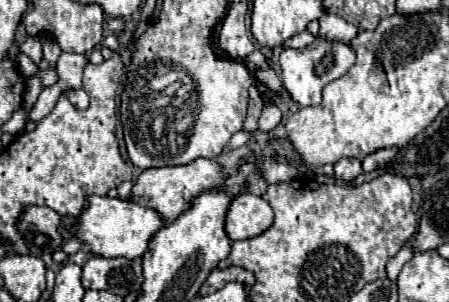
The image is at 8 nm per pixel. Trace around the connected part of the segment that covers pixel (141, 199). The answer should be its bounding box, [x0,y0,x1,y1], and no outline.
[132,159,226,223]

